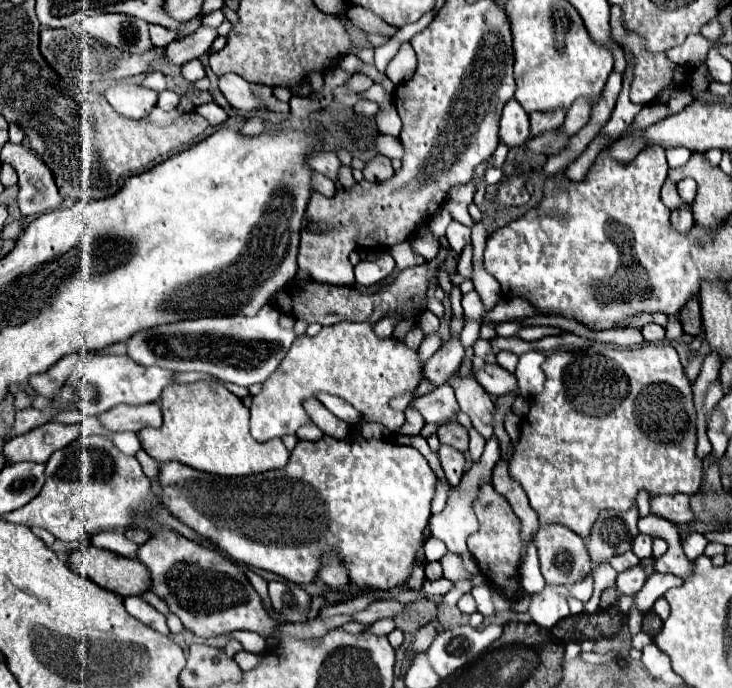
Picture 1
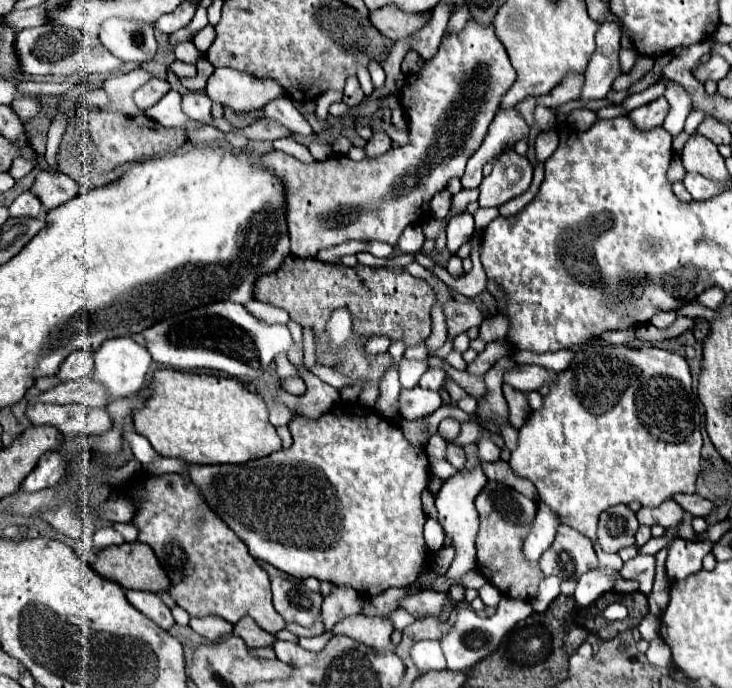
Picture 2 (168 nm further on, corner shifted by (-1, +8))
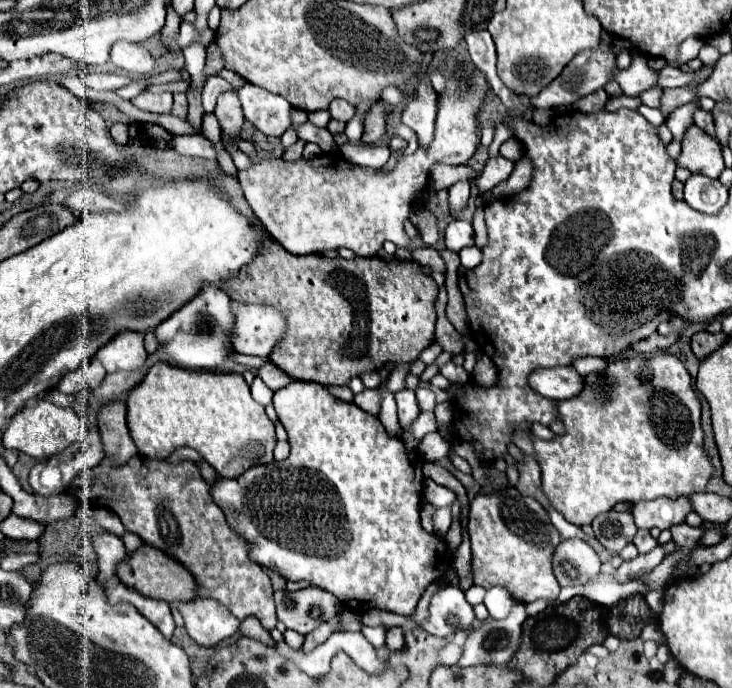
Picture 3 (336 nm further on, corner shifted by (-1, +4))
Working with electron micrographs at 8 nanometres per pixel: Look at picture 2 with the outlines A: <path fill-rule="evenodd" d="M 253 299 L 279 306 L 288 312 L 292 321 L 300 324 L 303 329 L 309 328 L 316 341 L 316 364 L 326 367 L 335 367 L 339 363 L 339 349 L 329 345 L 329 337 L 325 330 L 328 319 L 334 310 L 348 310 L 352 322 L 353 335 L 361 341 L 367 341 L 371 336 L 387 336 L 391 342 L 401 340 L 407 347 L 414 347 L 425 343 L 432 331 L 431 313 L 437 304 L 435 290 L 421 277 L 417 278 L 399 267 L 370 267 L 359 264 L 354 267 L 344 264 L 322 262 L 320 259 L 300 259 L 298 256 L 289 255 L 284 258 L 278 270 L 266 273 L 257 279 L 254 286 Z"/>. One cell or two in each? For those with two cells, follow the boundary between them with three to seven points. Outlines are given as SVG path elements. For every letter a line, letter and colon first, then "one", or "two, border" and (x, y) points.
A: one

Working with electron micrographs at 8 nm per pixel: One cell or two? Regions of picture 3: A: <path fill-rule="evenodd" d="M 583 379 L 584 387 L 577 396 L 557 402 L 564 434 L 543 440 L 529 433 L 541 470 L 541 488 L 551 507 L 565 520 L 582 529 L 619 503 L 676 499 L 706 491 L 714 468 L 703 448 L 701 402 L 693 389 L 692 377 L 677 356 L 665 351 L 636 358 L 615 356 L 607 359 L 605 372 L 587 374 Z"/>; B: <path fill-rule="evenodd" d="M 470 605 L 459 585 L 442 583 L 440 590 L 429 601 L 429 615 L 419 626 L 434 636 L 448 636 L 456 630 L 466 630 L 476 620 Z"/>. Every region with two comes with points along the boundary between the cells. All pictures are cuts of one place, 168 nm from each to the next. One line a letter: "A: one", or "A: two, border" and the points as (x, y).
A: one
B: one

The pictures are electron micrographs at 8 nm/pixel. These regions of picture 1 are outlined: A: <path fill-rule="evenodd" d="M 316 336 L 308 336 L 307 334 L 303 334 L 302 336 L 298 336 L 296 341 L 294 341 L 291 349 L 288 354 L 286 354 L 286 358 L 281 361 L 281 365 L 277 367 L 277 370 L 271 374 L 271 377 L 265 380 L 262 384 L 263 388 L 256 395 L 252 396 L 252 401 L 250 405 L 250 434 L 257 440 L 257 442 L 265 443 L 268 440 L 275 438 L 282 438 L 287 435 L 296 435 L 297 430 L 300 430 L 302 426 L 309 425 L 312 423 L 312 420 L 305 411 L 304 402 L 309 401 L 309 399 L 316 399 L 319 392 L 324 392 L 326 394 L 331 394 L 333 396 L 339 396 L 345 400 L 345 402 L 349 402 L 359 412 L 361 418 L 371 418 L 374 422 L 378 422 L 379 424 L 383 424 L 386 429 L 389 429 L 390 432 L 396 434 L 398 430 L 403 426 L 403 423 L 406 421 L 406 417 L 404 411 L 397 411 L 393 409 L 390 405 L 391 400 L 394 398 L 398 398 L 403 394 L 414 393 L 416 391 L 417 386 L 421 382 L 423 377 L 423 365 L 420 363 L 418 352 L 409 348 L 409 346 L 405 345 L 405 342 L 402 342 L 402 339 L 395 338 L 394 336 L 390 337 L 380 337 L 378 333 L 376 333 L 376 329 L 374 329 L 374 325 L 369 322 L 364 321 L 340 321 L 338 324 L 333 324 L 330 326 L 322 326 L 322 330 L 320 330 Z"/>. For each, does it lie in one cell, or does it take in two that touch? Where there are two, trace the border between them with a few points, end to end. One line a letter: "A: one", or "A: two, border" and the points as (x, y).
A: one

